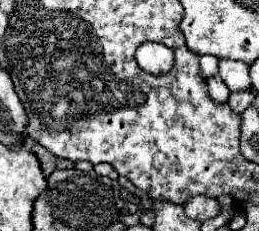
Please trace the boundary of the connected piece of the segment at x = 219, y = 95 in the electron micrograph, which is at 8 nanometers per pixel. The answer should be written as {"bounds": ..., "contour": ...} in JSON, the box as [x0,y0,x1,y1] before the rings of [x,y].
{"bounds":[208,74,230,102],"contour":[[[218,74],[212,76],[212,78],[208,78],[208,88],[210,88],[210,96],[214,100],[218,100],[218,102],[226,102],[228,100],[230,90],[220,82],[220,76]]]}

